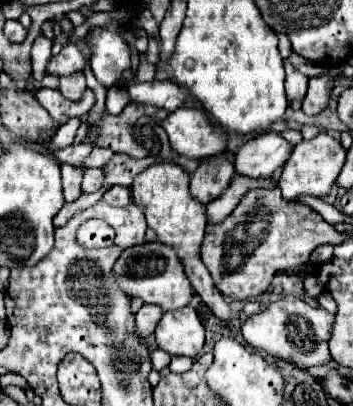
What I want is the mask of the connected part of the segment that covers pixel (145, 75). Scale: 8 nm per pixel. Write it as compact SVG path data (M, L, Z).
M140 54L140 64L136 75L136 81L138 82L151 82L155 79L156 66L148 63L146 56Z

